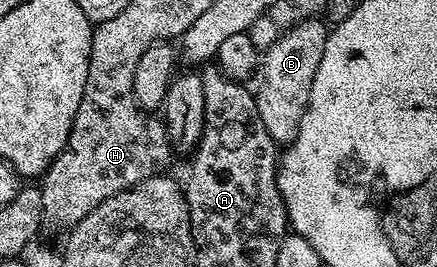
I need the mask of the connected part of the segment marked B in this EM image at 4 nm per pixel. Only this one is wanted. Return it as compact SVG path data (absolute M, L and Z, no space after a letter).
M312 19L310 21L302 21L299 25L294 25L285 35L281 35L281 39L277 39L277 43L273 43L261 57L261 73L263 69L263 82L260 83L259 89L257 88L257 96L255 102L257 103L257 111L261 115L261 123L265 123L265 131L269 131L269 135L280 146L286 147L299 136L299 128L301 127L301 121L307 111L307 104L311 98L311 92L313 91L314 80L317 79L317 67L321 67L321 59L325 55L325 47L327 46L327 34L329 32L328 26L324 24L322 20Z

